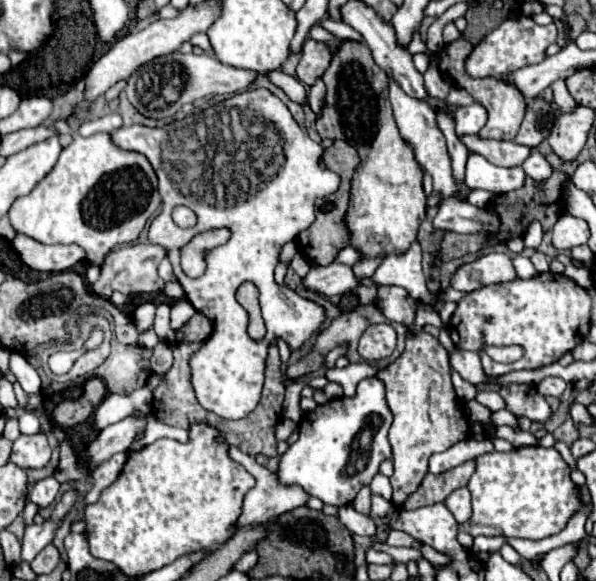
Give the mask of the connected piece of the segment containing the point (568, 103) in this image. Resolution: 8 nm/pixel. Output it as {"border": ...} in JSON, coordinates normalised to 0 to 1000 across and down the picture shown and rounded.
{"border":[[[946,134],[933,138],[923,151],[926,151],[926,158],[930,158],[930,179],[933,179],[943,193],[963,193],[963,189],[966,189],[970,179],[966,179],[966,172],[956,165]]]}

